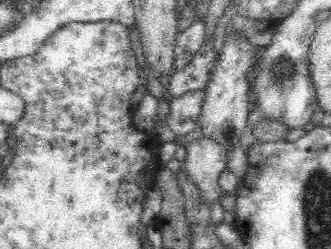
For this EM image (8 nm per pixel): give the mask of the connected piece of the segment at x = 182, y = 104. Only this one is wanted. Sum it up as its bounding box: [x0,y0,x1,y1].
[166,90,204,136]

